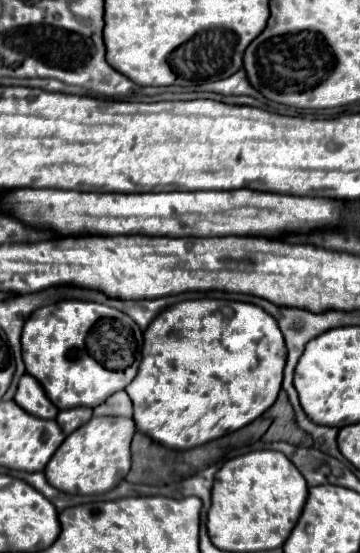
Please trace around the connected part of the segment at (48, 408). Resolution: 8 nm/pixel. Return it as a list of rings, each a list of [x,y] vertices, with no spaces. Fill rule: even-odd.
[[[30,374],[22,376],[22,380],[18,384],[18,392],[16,392],[16,402],[26,412],[30,412],[32,416],[38,416],[38,418],[54,420],[58,416],[58,408],[50,402],[50,398],[46,396],[40,382],[36,378],[32,378]]]

